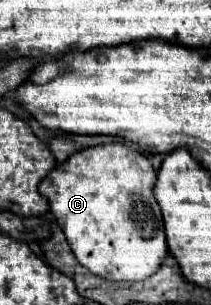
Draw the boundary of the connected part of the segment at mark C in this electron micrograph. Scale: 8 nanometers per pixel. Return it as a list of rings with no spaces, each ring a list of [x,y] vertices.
[[[104,143],[58,163],[40,181],[38,191],[48,199],[76,259],[88,271],[110,281],[142,281],[168,255],[162,211],[152,195],[154,185],[156,171],[142,153],[124,143]]]

